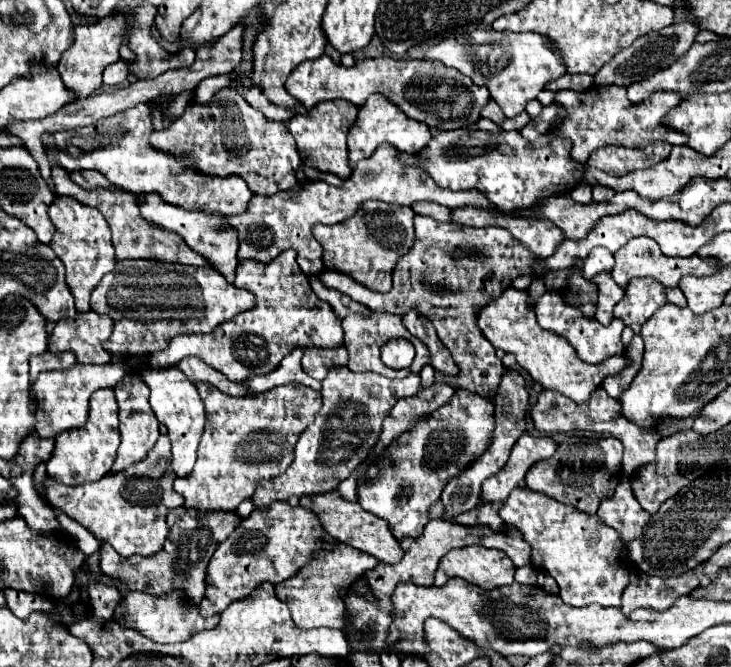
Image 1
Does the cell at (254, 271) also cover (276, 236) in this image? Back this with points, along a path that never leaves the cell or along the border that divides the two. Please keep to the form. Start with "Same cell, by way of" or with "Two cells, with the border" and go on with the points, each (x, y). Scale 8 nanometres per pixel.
Two cells, with the border (239, 261), (251, 259), (268, 264), (281, 252), (293, 249), (297, 253), (296, 259), (301, 270), (307, 276)

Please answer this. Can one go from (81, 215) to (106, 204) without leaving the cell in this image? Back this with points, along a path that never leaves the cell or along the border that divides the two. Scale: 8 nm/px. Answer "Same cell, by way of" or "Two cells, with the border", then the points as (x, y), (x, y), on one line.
Two cells, with the border (58, 195), (74, 198), (78, 203), (90, 206), (91, 208), (97, 208), (101, 212), (112, 232), (114, 255), (118, 261)

